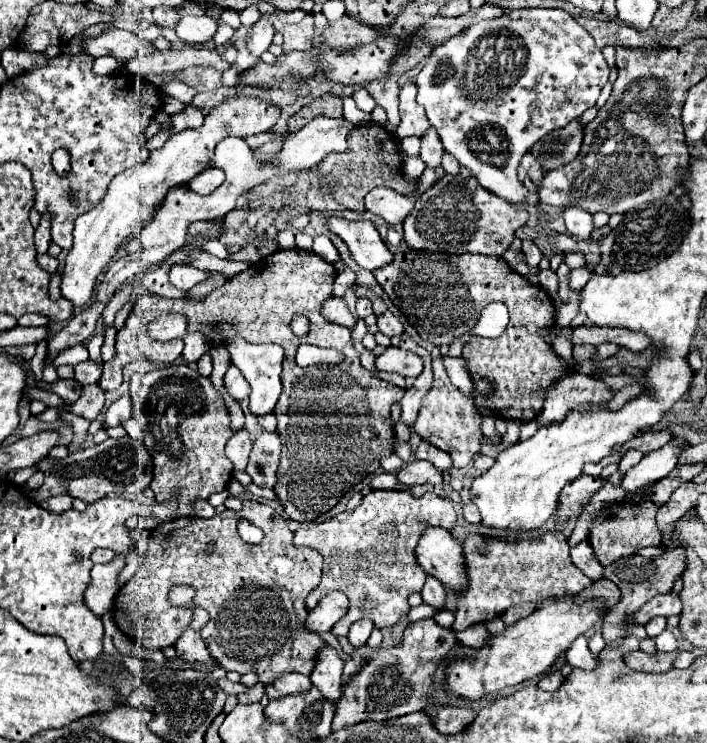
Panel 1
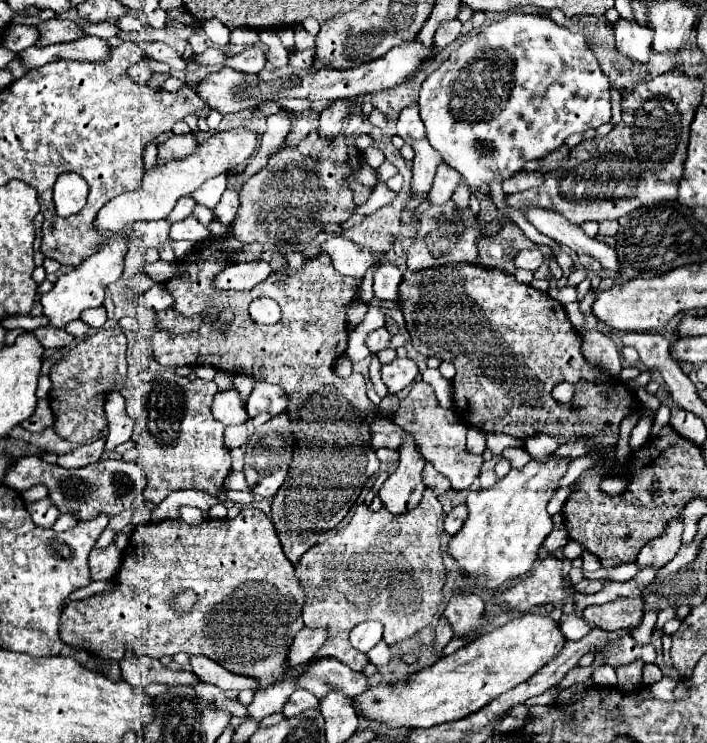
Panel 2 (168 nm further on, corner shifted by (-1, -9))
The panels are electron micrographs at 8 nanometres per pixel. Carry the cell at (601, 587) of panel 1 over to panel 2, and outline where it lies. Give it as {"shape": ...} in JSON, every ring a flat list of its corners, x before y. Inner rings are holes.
{"shape":[[617,597,615,601,605,605,585,607,581,617,607,631,635,627,643,619,643,603,639,597]]}

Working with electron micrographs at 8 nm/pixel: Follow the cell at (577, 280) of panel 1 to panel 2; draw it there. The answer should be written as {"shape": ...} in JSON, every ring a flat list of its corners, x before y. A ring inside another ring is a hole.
{"shape":[[551,287,547,291,555,301,559,301,561,305,567,305,571,301,577,301,577,287]]}

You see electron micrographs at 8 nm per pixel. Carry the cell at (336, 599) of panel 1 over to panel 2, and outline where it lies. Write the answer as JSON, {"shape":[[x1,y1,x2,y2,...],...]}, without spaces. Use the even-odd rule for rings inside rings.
{"shape":[[303,627,293,641,293,647,289,651,289,665,303,665,307,661,311,661,315,657,315,653,325,645,327,639,327,631,325,629,309,629]]}

